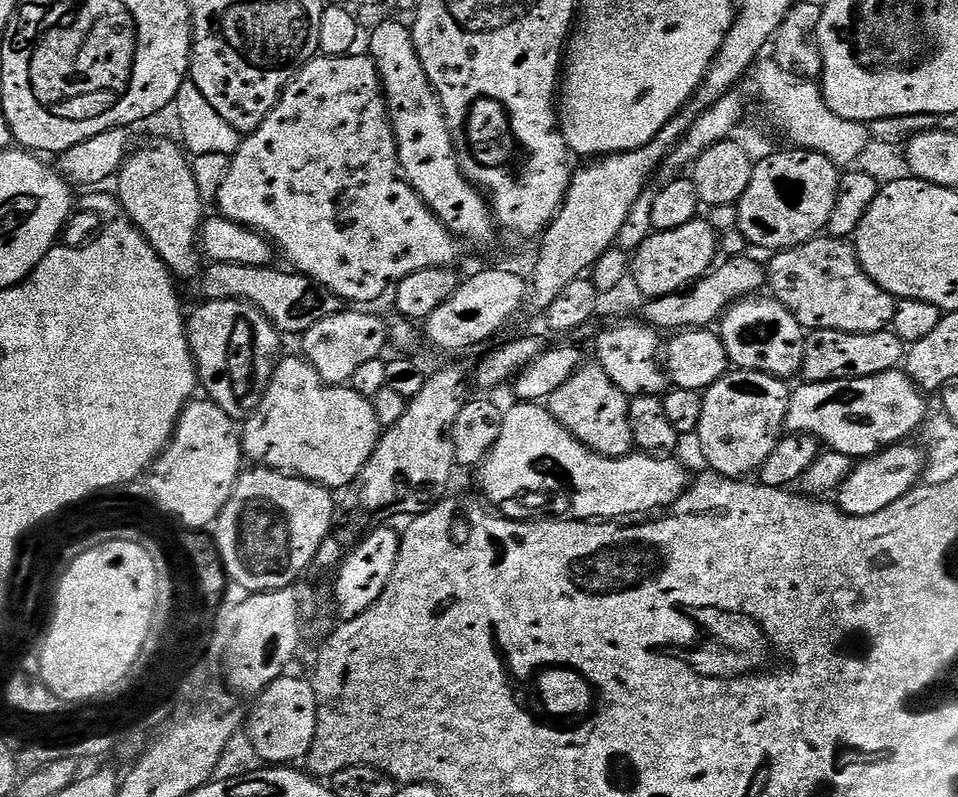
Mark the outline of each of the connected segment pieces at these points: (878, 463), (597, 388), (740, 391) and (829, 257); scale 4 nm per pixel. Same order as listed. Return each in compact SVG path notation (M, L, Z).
M912 442L893 444L883 452L861 459L838 489L839 508L851 516L878 514L878 510L886 510L890 502L898 502L898 498L902 498L911 488L921 483L925 463L925 453L921 449L919 452Z
M585 363L572 376L566 386L562 386L546 402L546 407L555 420L578 442L582 442L590 450L594 450L599 456L610 458L622 458L630 456L634 451L634 434L630 430L630 410L628 409L629 397L625 396L614 382L606 374L606 370L600 368L599 363Z
M729 370L722 379L705 388L702 402L702 418L694 436L700 439L700 452L717 476L729 476L731 480L743 480L759 473L760 468L780 437L785 435L790 388L787 383L770 374Z
M821 234L802 246L775 253L767 261L767 287L806 330L874 334L891 329L898 303L866 274L855 243Z

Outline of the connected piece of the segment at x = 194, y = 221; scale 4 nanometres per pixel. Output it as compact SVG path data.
M152 140L125 159L118 173L118 199L127 219L147 238L177 281L195 281L202 271L198 241L206 219L206 203L199 196L185 149L173 140Z

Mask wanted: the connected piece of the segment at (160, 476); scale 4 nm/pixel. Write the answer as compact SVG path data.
M193 399L184 407L168 447L171 451L156 468L156 494L172 511L179 513L176 520L185 524L185 529L204 530L215 525L246 464L237 421L231 420L226 410L212 400Z

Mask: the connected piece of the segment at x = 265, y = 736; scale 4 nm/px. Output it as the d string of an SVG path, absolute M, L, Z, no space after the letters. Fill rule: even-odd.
M292 675L281 676L260 694L250 720L249 739L260 760L270 766L288 766L303 761L311 752L316 737L317 694L309 679Z

